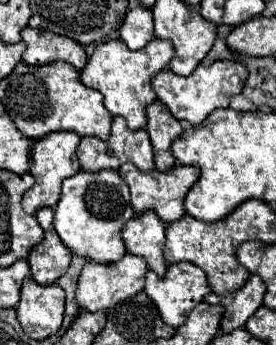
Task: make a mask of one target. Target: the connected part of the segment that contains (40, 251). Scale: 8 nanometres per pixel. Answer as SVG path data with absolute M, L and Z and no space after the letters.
M52 208L40 210L36 218L44 228L44 240L38 246L34 246L28 256L30 272L32 278L42 286L56 284L58 278L68 270L72 254L68 254L60 238L56 238L56 230L52 226Z

